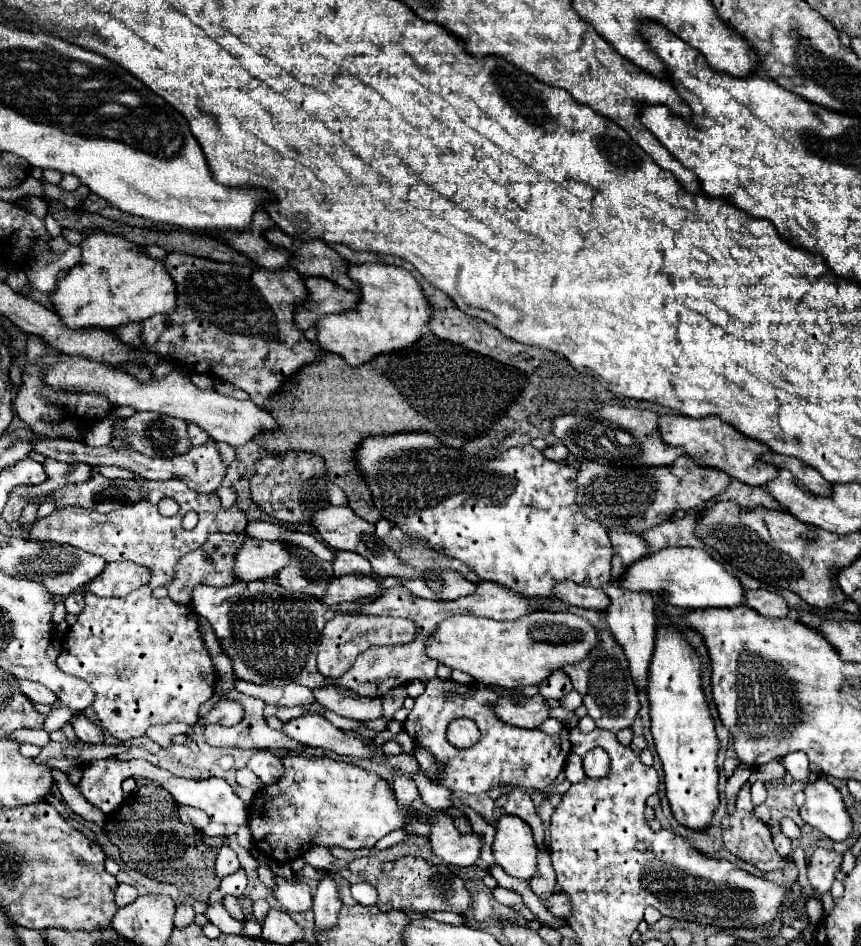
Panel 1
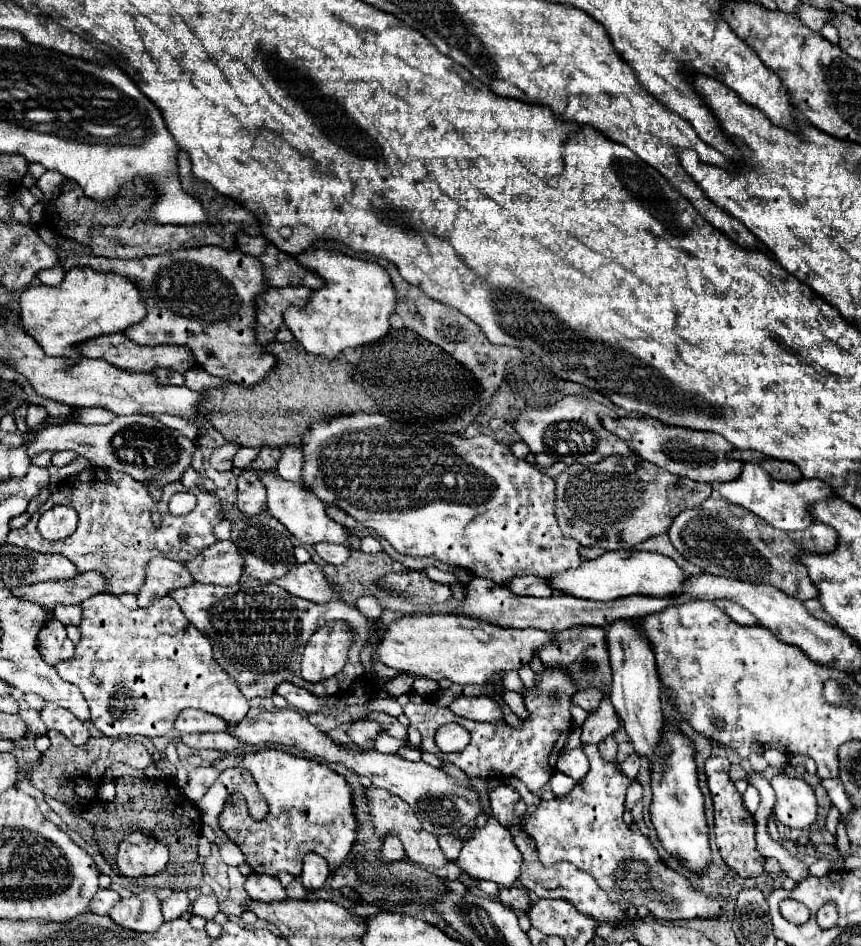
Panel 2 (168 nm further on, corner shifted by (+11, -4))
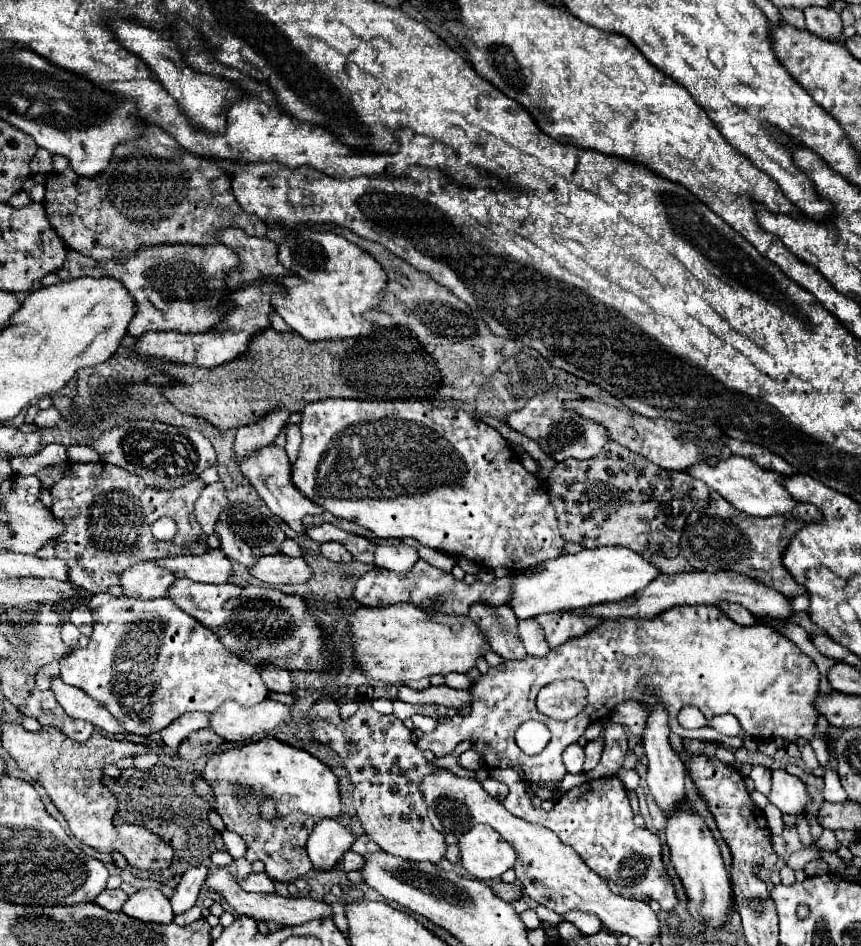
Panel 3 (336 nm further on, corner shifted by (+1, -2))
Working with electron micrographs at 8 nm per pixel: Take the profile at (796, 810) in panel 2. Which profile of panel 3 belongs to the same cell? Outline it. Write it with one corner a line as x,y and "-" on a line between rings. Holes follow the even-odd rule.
773,770
771,772
771,792
767,794
767,800
775,804
783,814
803,814
809,794
805,784
797,778
787,774
785,770

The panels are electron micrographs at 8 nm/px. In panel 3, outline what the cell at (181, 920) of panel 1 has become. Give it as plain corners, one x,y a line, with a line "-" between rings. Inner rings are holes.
191,866
181,876
181,882
177,884
177,888
171,896
171,906
173,906
175,914
181,914
181,912
189,910
191,906
195,906
197,894
203,886
203,880
207,878
207,872
209,872
207,866

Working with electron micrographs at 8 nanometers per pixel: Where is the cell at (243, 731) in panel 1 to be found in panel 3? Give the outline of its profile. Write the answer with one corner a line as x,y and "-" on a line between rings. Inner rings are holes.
203,728
197,732
191,732
177,748
177,756
183,760
197,760
205,754
215,752
223,744
221,736
215,736
211,728

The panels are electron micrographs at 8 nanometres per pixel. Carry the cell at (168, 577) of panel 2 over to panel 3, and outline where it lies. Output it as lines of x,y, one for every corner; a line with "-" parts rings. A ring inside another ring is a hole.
139,562
121,572
119,580
127,598
155,600
167,596
167,588
175,578
171,572
163,572
163,568
155,566
155,562

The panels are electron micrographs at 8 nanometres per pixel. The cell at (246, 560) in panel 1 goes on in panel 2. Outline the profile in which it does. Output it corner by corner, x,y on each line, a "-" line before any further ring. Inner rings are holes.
231,540
215,542
205,548
195,560
185,562
193,578
201,584
233,586
241,580
245,558

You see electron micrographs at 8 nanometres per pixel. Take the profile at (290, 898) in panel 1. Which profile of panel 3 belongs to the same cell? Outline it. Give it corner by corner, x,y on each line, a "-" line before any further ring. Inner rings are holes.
263,872
263,874
249,874
247,878
239,880
239,884
247,890
247,892
275,892
275,884
273,880

